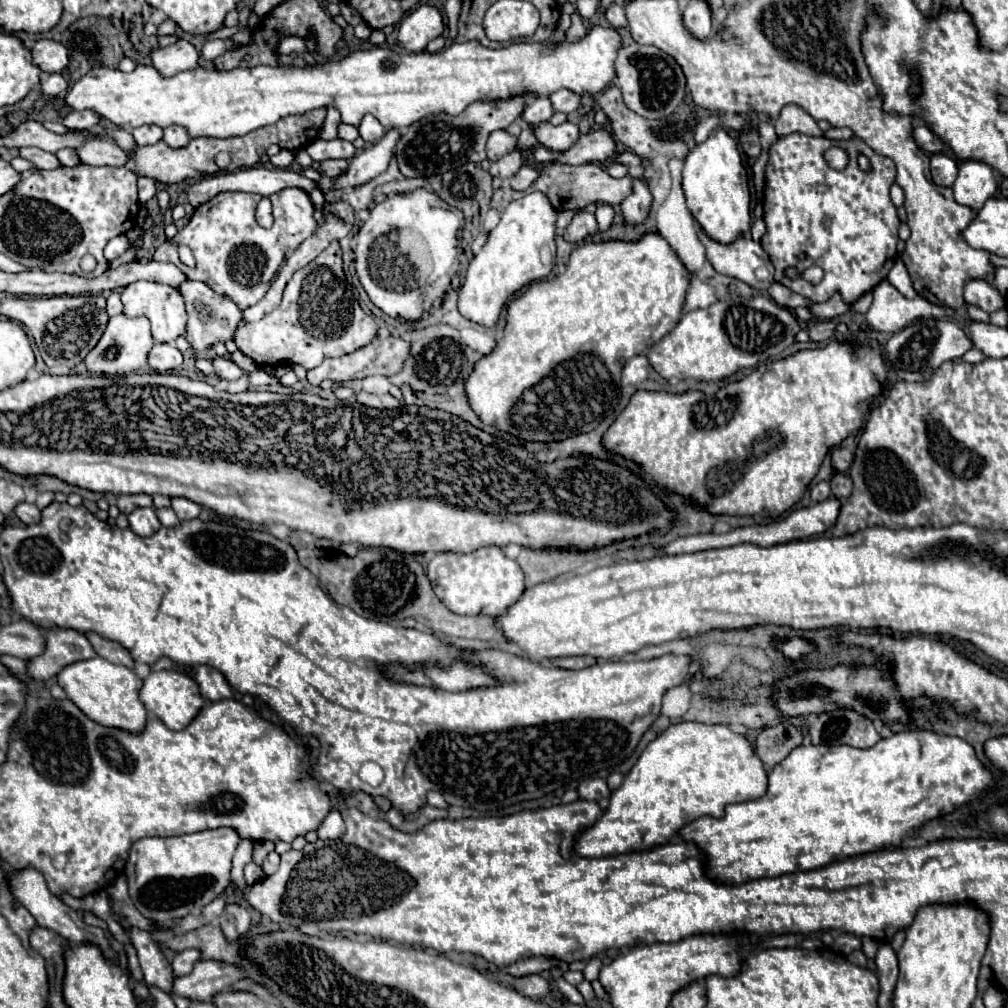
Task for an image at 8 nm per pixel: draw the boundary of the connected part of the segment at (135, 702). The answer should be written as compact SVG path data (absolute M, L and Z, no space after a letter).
M101 656L75 662L57 674L59 686L67 692L69 700L91 720L107 728L119 728L131 734L141 734L147 724L147 710L139 700L143 680L123 664L113 664Z

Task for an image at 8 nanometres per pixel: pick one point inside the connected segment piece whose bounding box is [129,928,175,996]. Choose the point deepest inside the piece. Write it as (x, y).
(157, 972)

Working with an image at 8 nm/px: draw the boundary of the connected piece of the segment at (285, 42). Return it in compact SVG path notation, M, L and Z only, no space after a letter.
M287 36L287 38L283 38L283 40L279 42L277 50L279 50L279 54L293 54L293 52L297 52L297 54L307 54L307 52L309 52L305 40L299 38L299 36Z

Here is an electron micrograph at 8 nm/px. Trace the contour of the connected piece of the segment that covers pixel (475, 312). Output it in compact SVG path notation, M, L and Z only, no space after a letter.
M541 192L527 194L505 208L501 222L467 268L465 282L459 290L461 316L479 326L491 328L497 324L501 308L515 292L551 272L555 262L555 220L557 212Z

